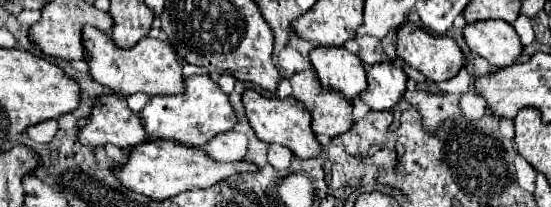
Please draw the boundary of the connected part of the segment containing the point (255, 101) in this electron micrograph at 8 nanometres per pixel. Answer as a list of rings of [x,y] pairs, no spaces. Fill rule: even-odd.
[[[246,89],[242,95],[242,105],[250,121],[250,127],[254,129],[256,137],[260,137],[264,143],[280,143],[288,147],[300,159],[310,159],[320,153],[320,145],[314,139],[314,133],[310,129],[310,113],[294,97],[270,99],[270,97],[260,95],[254,89]]]

